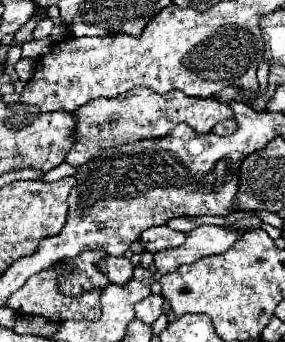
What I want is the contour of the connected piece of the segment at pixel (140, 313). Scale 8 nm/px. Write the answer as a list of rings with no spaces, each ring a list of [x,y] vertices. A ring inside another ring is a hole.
[[[160,295],[146,297],[136,305],[136,319],[140,319],[146,325],[152,325],[162,315],[162,303],[164,299]]]

